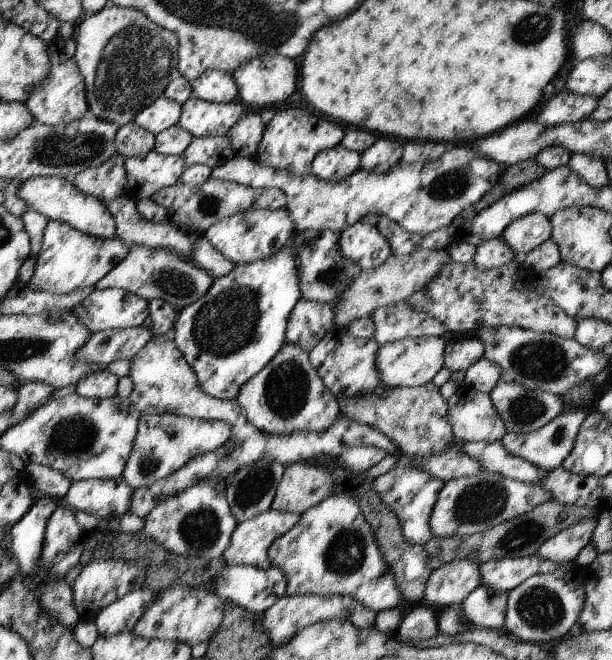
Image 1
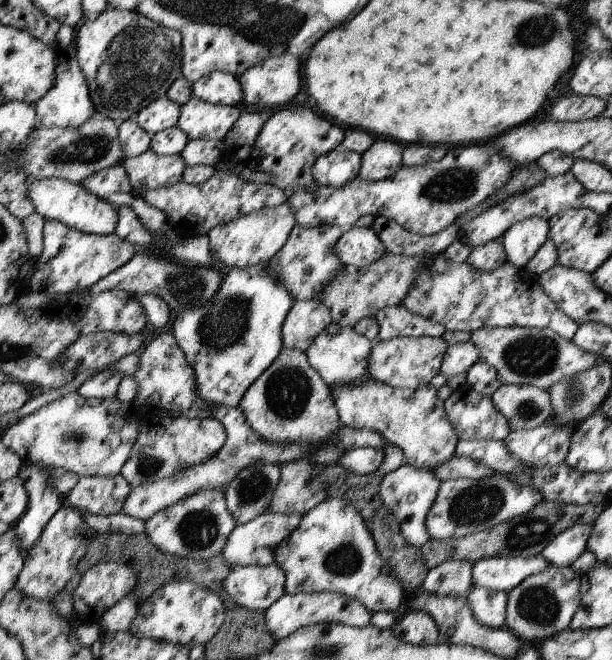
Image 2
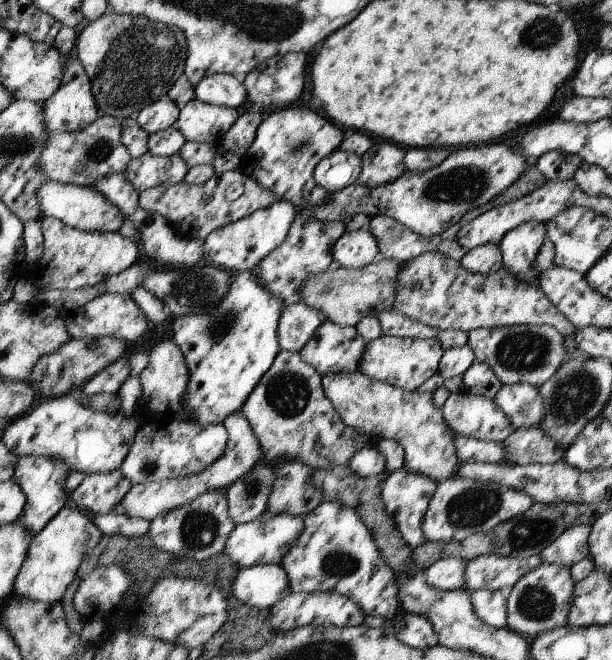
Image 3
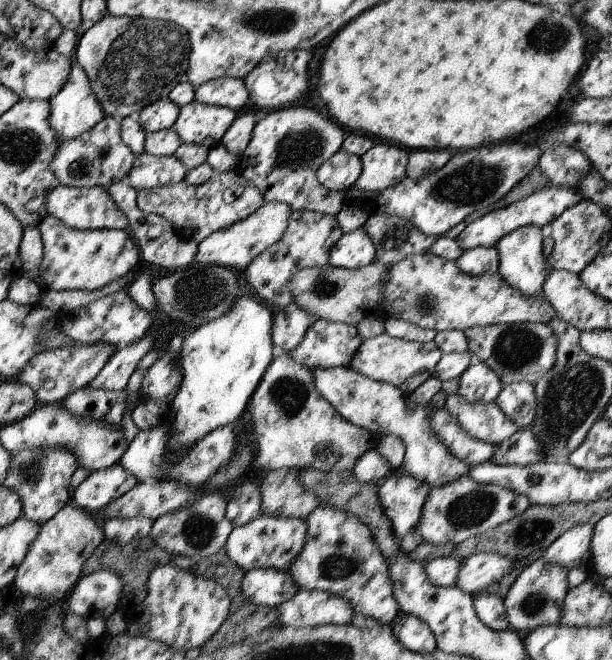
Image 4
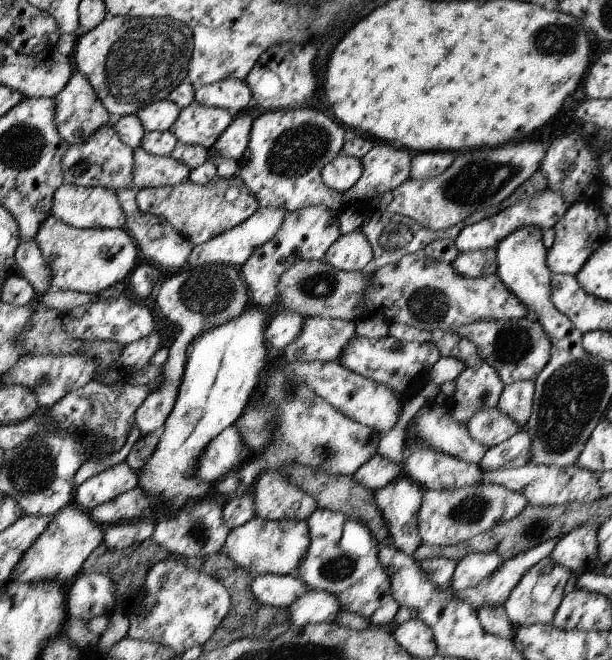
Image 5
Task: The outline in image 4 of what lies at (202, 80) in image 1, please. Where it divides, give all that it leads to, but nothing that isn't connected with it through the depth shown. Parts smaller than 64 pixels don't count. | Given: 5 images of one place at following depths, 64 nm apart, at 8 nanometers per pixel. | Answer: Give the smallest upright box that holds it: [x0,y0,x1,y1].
[195,76,250,113]

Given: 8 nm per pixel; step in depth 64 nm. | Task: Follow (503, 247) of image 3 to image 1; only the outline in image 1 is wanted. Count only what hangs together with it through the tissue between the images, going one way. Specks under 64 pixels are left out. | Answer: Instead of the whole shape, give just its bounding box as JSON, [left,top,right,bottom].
[501,213,551,258]

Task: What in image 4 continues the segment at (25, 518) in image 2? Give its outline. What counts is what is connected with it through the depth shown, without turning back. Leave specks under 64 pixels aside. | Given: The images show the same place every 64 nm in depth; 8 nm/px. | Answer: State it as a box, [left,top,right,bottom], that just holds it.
[2,446,78,525]

